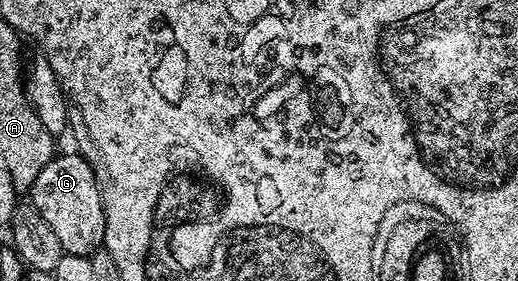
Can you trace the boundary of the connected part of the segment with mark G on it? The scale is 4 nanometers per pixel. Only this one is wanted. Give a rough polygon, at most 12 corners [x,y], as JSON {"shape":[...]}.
{"shape":[[59,152],[29,200],[63,254],[106,244],[106,203],[94,169]]}

